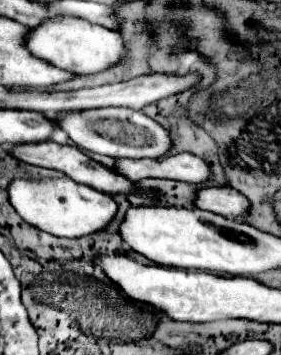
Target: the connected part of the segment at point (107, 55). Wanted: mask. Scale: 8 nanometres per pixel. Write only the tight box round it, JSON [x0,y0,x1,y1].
[25,16,125,74]

